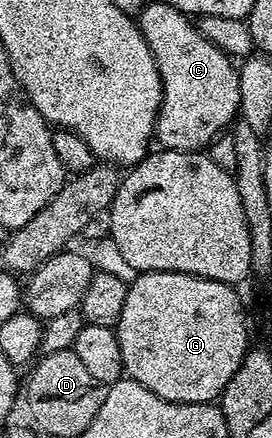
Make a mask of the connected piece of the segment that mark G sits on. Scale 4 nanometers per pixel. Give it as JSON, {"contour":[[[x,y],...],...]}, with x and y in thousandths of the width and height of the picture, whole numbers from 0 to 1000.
{"contour":[[[658,621],[507,623],[474,646],[467,685],[423,747],[460,854],[618,918],[794,920],[923,790],[915,753],[901,747],[901,708],[882,676],[857,662],[868,660],[838,644]]]}

